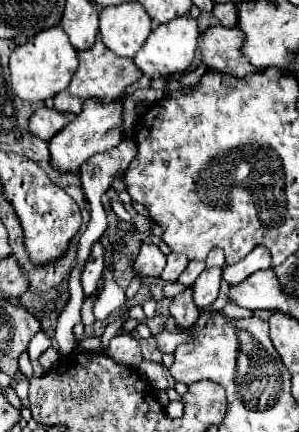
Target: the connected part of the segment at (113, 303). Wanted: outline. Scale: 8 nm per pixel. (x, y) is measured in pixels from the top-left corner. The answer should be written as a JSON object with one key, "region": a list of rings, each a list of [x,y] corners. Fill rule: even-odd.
{"region":[[[113,270],[105,274],[105,290],[99,294],[99,298],[93,304],[95,320],[105,320],[109,314],[119,310],[125,304],[125,292],[113,282]]]}

